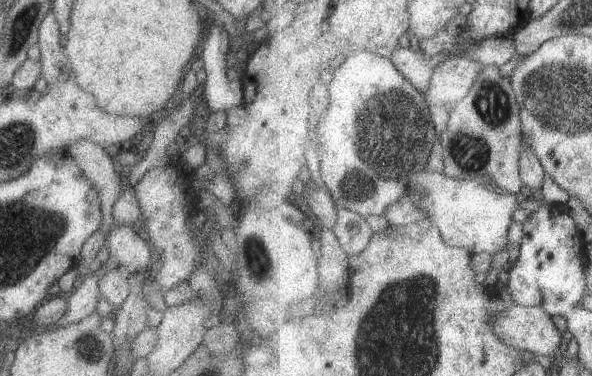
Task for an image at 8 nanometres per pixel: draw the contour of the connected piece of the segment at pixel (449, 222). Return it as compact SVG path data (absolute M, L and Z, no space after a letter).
M444 172L417 174L415 188L416 203L424 210L426 218L440 228L443 238L452 247L469 249L472 254L486 252L492 257L510 245L509 226L513 224L513 212L521 197L505 194L484 181L454 179Z

